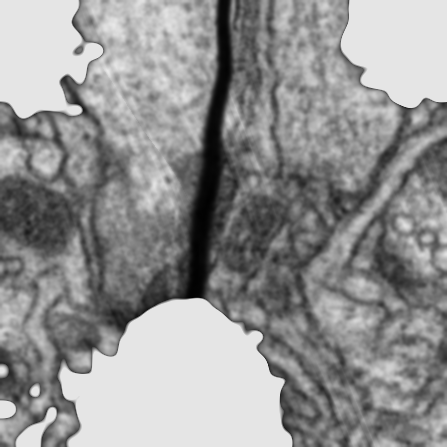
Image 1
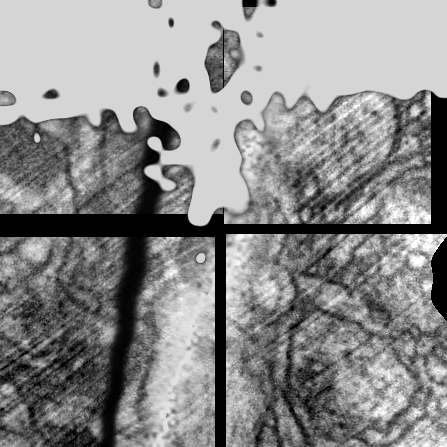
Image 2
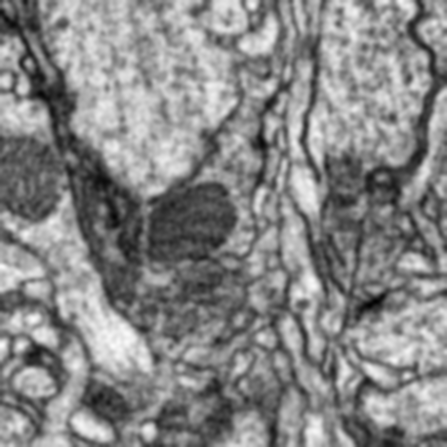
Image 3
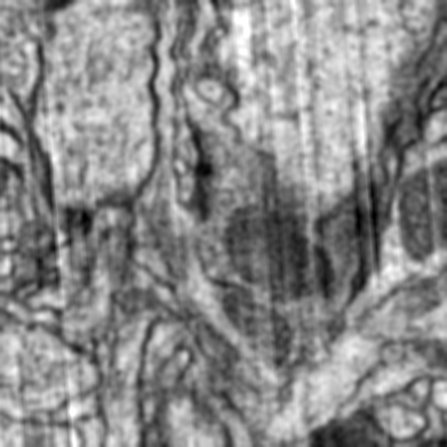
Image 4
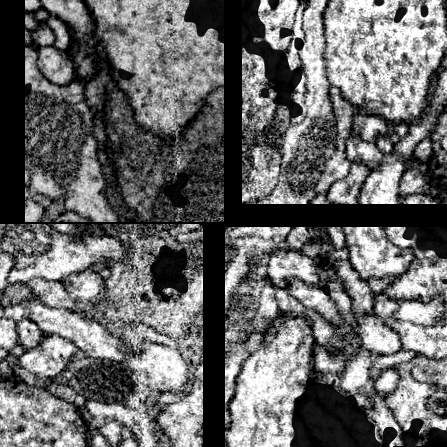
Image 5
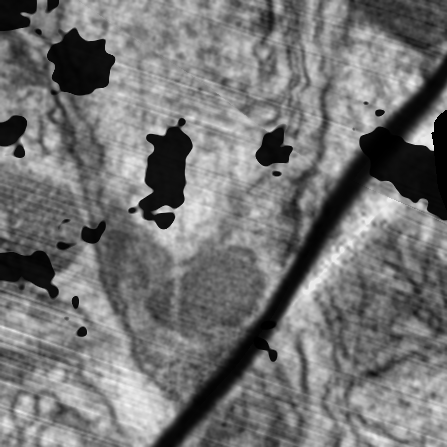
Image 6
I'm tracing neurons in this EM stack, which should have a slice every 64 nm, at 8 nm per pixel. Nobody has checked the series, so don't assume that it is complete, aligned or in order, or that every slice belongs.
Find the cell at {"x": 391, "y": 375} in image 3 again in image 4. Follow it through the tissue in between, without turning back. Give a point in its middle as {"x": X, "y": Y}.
{"x": 84, "y": 407}

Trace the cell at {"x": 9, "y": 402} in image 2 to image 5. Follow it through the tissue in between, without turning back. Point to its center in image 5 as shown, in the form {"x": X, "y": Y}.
{"x": 5, "y": 334}

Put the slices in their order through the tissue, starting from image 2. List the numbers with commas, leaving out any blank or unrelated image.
2, 1, 5, 4, 6, 3

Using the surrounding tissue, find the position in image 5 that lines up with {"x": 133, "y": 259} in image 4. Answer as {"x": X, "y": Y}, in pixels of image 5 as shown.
{"x": 348, "y": 173}

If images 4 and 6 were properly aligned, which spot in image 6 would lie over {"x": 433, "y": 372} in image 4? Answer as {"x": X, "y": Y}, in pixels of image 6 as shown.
{"x": 35, "y": 388}

